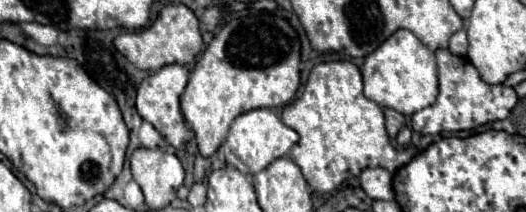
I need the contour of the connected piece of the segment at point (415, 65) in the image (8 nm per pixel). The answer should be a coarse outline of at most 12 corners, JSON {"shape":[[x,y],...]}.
{"shape":[[407,29],[367,55],[365,97],[413,115],[437,99],[435,55]]}

